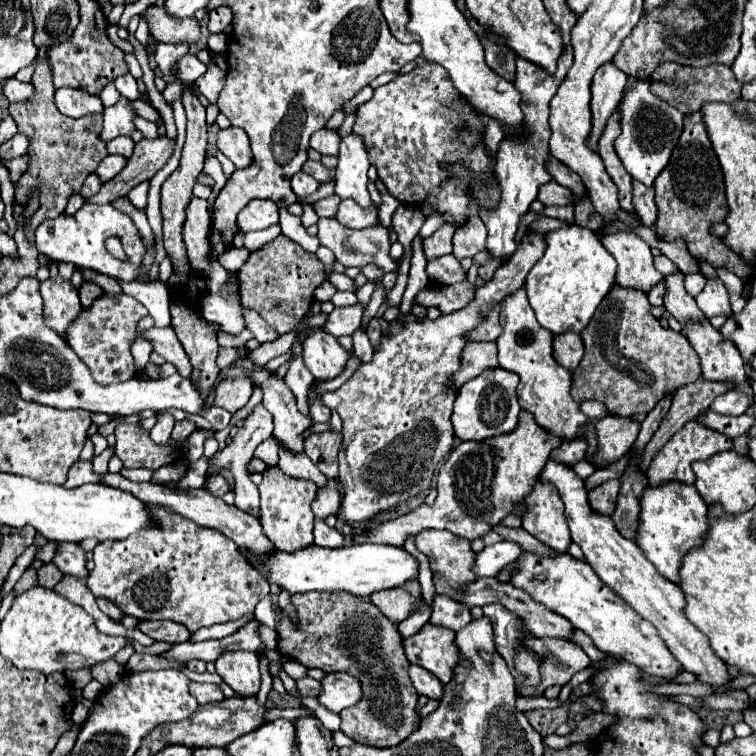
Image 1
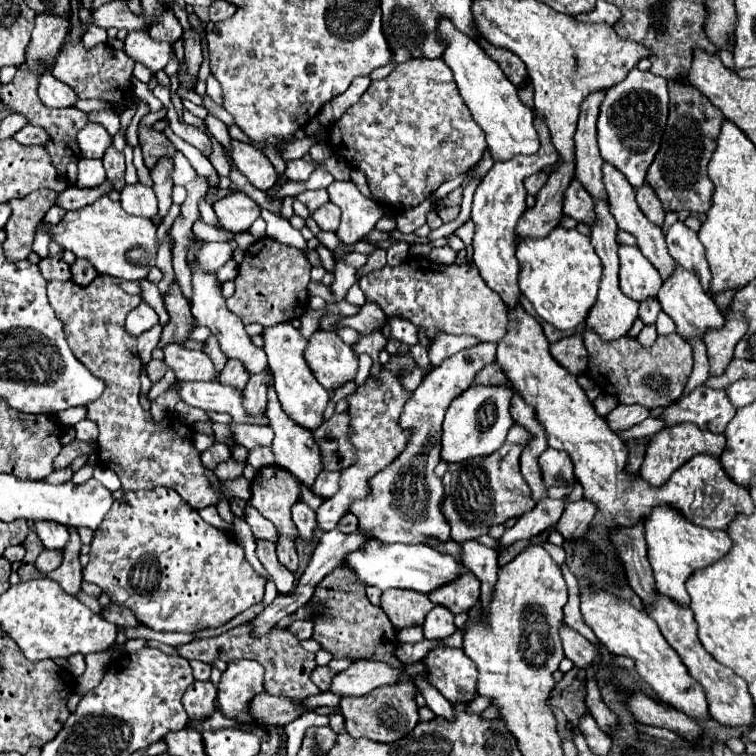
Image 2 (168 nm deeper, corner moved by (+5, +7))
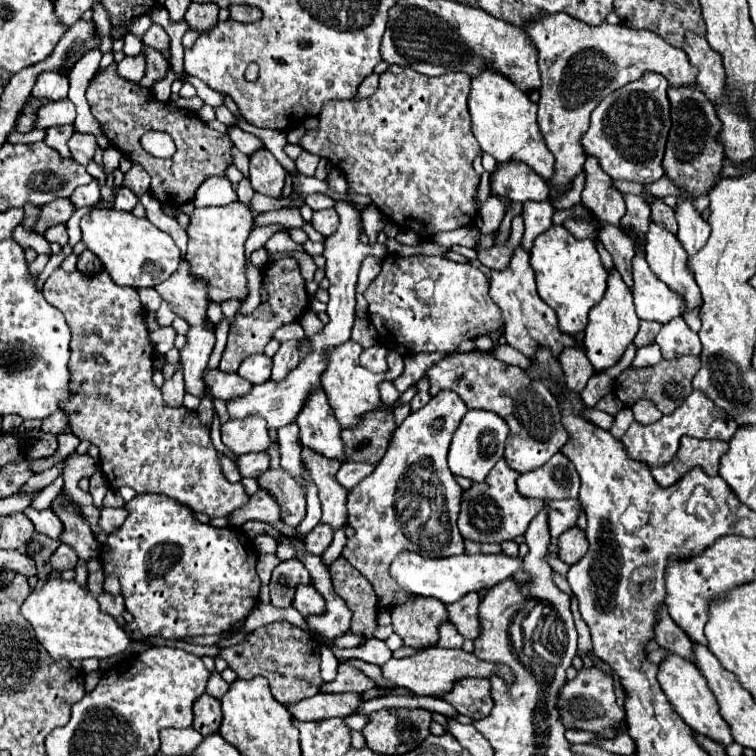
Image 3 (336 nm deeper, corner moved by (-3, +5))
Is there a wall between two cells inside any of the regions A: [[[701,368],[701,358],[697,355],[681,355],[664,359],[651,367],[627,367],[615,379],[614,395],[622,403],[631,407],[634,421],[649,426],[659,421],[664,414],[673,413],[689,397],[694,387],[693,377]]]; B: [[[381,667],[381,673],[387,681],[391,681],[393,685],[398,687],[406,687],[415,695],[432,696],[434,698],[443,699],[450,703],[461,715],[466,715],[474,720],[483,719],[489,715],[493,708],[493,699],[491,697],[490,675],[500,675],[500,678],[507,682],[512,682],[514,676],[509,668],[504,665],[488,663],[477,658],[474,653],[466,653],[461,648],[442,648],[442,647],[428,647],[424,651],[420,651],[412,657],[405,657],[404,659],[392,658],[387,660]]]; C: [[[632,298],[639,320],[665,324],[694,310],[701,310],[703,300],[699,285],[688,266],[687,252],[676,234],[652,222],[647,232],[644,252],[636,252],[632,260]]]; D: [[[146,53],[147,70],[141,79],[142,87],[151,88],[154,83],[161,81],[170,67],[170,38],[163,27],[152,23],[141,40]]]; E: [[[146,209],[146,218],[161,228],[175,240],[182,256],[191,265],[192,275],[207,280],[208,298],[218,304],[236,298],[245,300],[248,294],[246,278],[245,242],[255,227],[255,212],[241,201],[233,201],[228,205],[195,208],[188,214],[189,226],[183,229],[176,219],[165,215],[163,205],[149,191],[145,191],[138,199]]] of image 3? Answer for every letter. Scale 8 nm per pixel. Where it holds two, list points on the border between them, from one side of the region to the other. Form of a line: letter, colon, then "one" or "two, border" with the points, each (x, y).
A: two, border (631, 407), (637, 400), (646, 398), (664, 413)
B: two, border (489, 678), (460, 678), (450, 690), (437, 697)
C: two, border (644, 252), (648, 266), (682, 300), (683, 313)
D: two, border (145, 47), (149, 45), (157, 49), (168, 60)
E: two, border (186, 229), (187, 247), (183, 256)

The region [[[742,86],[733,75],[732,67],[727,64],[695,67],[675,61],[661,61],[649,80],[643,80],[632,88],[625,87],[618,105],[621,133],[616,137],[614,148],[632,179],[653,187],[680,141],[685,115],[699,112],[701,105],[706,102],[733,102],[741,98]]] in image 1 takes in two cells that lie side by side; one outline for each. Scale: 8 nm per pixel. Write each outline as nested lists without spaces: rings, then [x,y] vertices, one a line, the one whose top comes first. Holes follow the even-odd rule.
[[[661,61],[649,79],[649,90],[653,96],[670,104],[685,115],[699,112],[706,102],[733,102],[741,98],[740,83],[733,75],[732,67],[727,64],[712,64],[704,67],[684,66],[675,61]]]
[[[643,80],[632,88],[625,87],[618,107],[621,114],[621,133],[614,143],[616,154],[633,180],[641,182],[644,186],[653,187],[680,141],[685,114],[653,96],[649,90],[649,80]]]

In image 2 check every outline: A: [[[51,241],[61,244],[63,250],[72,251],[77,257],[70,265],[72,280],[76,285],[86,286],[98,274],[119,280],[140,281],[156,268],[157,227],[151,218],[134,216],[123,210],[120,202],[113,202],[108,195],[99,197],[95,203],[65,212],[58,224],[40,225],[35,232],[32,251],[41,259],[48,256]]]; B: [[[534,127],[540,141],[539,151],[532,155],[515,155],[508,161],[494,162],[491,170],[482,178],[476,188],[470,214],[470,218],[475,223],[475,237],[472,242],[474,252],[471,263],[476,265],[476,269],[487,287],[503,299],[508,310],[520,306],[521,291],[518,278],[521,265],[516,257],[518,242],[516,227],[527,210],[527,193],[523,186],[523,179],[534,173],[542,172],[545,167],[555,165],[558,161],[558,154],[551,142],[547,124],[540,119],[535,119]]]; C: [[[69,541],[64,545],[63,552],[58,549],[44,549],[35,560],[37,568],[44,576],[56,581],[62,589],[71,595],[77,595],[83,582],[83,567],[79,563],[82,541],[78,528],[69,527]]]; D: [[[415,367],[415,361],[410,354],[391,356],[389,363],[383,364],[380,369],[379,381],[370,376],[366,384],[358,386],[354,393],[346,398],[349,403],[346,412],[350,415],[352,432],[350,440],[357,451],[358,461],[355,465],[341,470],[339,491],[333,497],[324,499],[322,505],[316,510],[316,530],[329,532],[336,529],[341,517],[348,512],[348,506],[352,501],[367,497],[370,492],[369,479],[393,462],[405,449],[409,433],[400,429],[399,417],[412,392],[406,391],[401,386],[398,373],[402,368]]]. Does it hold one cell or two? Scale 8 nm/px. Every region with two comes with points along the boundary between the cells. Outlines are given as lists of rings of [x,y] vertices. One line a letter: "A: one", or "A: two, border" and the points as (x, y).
A: two, border (77, 258), (86, 259), (98, 273)
B: one
C: two, border (62, 552), (60, 564), (46, 575)
D: one

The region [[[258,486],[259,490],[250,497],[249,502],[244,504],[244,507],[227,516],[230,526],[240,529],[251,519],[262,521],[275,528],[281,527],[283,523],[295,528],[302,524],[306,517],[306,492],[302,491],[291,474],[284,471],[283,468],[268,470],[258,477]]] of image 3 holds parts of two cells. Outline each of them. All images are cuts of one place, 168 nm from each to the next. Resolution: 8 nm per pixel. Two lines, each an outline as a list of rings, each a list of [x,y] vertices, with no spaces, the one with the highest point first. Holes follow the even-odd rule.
[[[283,468],[268,470],[258,477],[258,486],[275,496],[286,525],[296,528],[302,524],[306,517],[306,492],[291,474]]]
[[[259,488],[257,493],[250,497],[249,502],[244,504],[244,507],[232,512],[227,517],[230,526],[238,529],[251,519],[262,521],[275,528],[281,527],[284,523],[279,502],[276,502],[274,495],[262,488]]]

